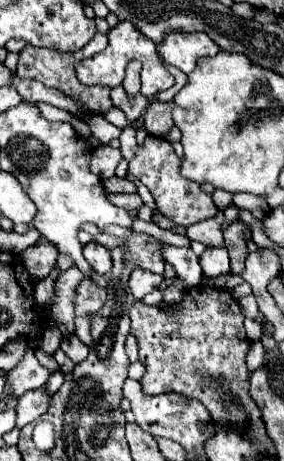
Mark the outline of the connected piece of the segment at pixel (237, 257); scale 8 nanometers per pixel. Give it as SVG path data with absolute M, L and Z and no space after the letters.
M241 219L233 221L225 231L223 231L223 237L225 237L225 247L229 251L229 257L231 257L231 273L239 275L245 267L245 259L249 255L247 251L247 241L251 239L251 229L247 223L243 223Z

